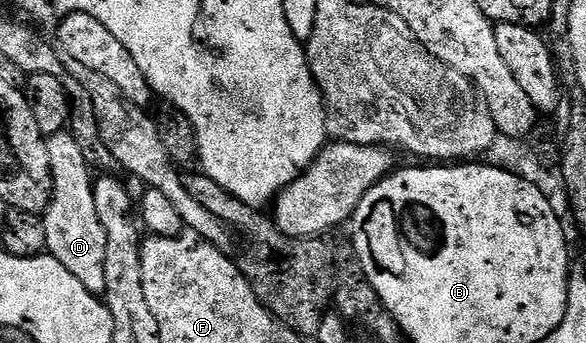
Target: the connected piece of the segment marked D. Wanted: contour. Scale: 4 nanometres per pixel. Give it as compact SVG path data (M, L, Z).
M70 131L54 134L47 142L49 151L49 167L53 175L53 191L51 202L47 204L47 212L42 214L47 240L46 252L73 275L73 279L80 281L91 293L102 295L105 291L105 230L101 227L101 219L97 219L97 207L93 204L93 170L87 164L85 155L81 155L81 147L73 139Z

